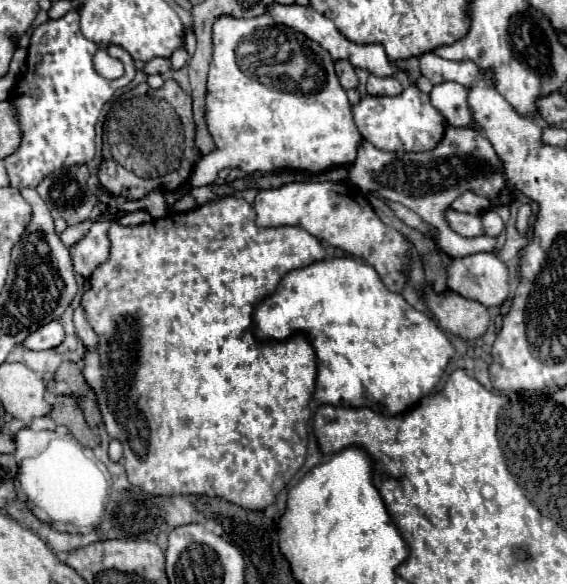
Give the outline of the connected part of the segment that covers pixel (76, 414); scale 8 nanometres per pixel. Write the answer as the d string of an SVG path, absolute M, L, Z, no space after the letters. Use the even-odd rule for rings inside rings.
M57 397L49 417L55 421L55 425L63 425L69 429L69 433L85 447L97 447L99 437L89 429L89 425L83 419L83 411L77 405L75 397Z

